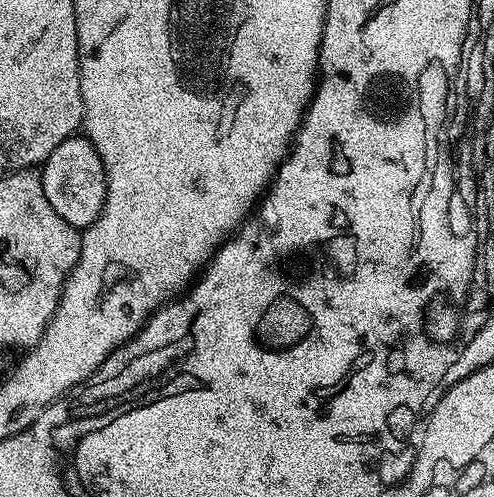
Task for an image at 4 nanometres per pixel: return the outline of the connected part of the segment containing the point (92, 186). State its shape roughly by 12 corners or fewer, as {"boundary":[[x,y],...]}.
{"boundary":[[86,137],[43,161],[45,198],[82,230],[107,193],[100,155]]}

